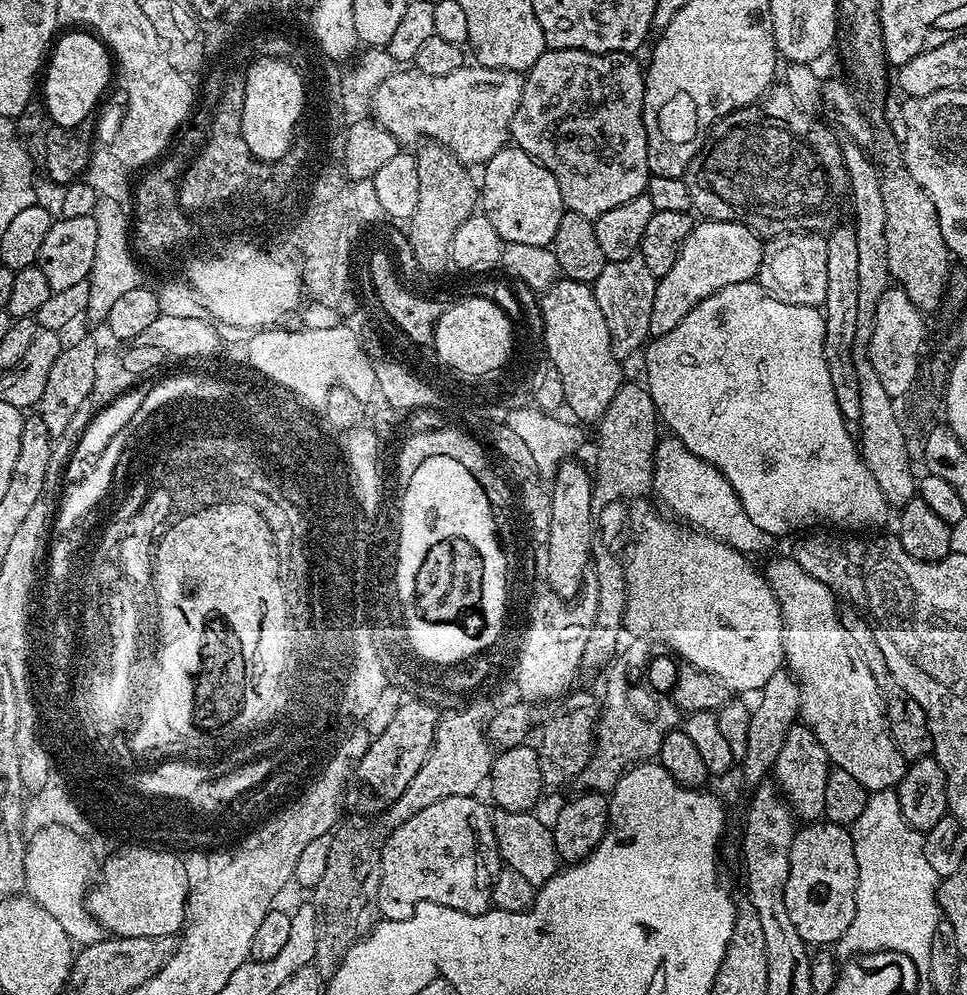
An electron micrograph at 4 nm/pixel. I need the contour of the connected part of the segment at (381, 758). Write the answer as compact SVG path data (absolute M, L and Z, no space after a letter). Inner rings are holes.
M423 698L405 699L394 714L393 721L386 730L369 746L366 754L358 761L358 776L366 791L372 795L368 808L377 814L383 813L389 804L410 786L414 774L422 770L422 762L432 753L432 744L436 740L436 721L438 709Z

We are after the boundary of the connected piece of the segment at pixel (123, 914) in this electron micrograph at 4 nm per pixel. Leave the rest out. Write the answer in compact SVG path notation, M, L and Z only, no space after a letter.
M124 852L108 864L108 880L102 882L102 891L89 888L87 902L89 914L112 936L175 937L184 928L188 911L184 868L172 856L160 856L160 852Z

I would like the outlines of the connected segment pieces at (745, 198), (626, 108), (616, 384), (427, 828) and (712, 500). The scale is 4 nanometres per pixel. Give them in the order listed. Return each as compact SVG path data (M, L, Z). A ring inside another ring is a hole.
M773 86L753 104L748 104L745 108L735 108L729 116L724 116L714 125L712 131L709 132L707 140L704 141L700 148L700 153L690 162L690 166L685 170L682 177L690 190L692 208L695 211L700 211L699 215L701 217L710 220L738 222L742 226L749 228L750 231L755 232L761 238L787 236L797 232L830 233L833 228L841 223L840 203L843 200L845 203L846 197L849 195L847 168L843 162L841 141L838 139L837 133L835 131L833 131L834 133L828 132L827 126L822 121L815 120L811 115L813 115L811 111L801 108L788 87Z
M561 48L559 50L546 50L538 62L528 69L524 76L524 90L522 102L512 119L511 139L515 147L522 149L530 158L534 158L558 182L558 190L562 190L564 207L567 211L577 212L586 219L595 221L597 216L606 214L606 210L614 210L614 206L622 206L622 202L630 202L630 198L638 198L645 195L648 190L648 139L646 138L646 126L644 125L644 74L645 69L636 61L635 55L626 52L583 52L577 48Z
M561 278L556 285L539 297L540 316L544 319L544 344L550 360L558 366L558 374L562 378L564 391L563 403L568 403L571 415L577 421L592 420L598 422L606 414L606 406L614 402L614 394L618 394L622 383L620 377L621 361L610 346L610 330L606 330L606 318L602 318L602 310L598 310L595 291L580 281Z
M476 796L442 798L442 802L434 802L434 806L418 810L414 818L402 822L387 833L388 841L380 848L381 885L378 888L378 906L383 919L405 920L414 914L419 904L426 902L450 906L466 914L482 914L493 907L492 887L502 861L492 829L493 813L489 805L485 804Z
M664 434L656 442L656 458L652 470L652 488L656 496L669 508L677 521L691 526L697 532L705 532L726 546L745 554L764 552L774 538L754 526L750 514L742 506L742 502L726 482L724 475L715 466L706 463L686 448L678 437Z

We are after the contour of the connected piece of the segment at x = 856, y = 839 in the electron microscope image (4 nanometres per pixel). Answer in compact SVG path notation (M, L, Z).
M887 788L881 792L873 792L869 795L866 802L866 810L862 810L862 814L858 814L858 818L850 825L852 834L852 845L854 846L854 858L858 862L858 882L856 883L856 909L854 910L854 922L846 930L846 934L842 934L842 938L836 941L834 951L840 958L851 958L857 954L865 954L871 952L897 952L898 955L905 955L910 958L910 962L916 967L916 973L919 977L927 977L930 970L930 945L934 942L934 926L938 926L938 922L942 919L940 911L940 903L936 901L936 890L938 887L938 878L934 874L934 870L930 866L930 861L926 859L926 850L924 849L924 832L914 829L906 822L903 817L902 810L899 808L899 798L893 789Z

